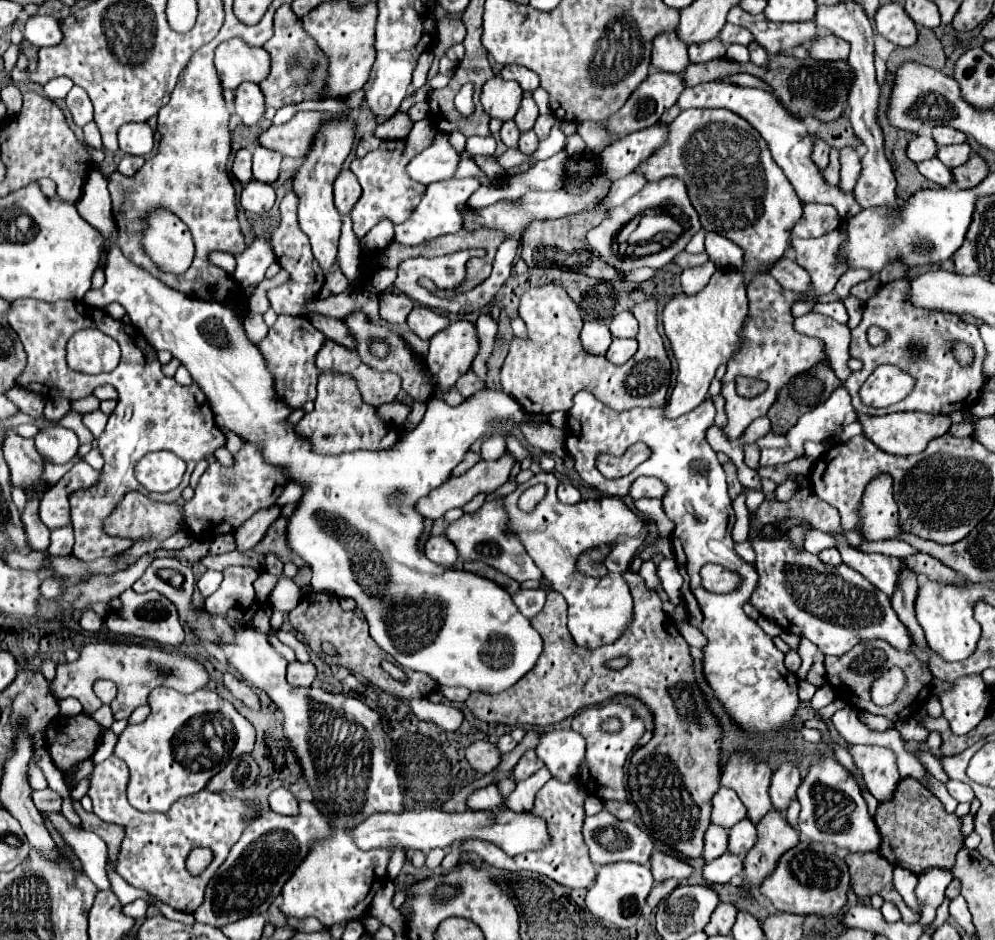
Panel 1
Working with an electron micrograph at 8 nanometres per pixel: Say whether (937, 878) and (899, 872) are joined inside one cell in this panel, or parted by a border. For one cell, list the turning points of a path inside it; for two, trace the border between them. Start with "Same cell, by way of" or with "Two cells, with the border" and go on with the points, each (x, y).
Two cells, with the border (917, 876), (918, 882), (915, 886), (915, 896), (917, 897), (917, 902), (919, 903), (920, 912)

